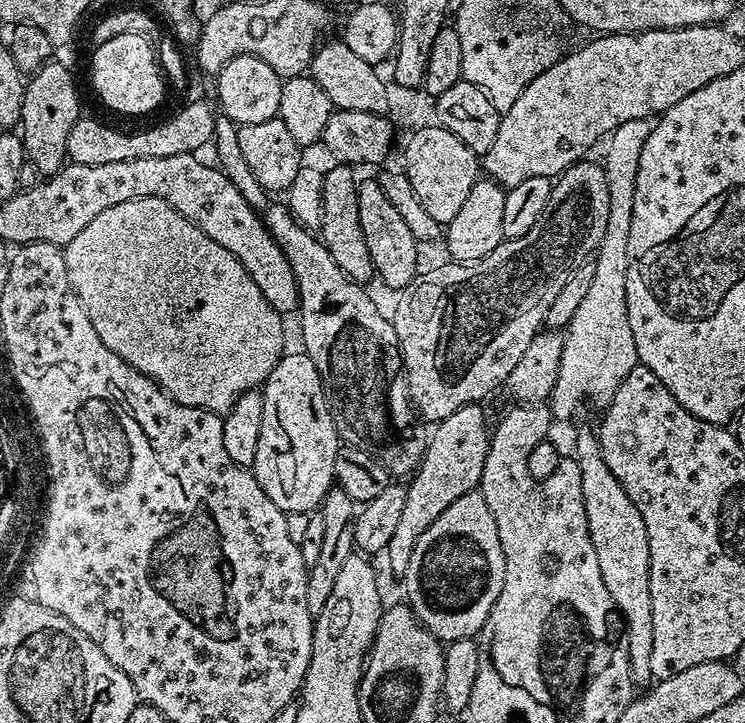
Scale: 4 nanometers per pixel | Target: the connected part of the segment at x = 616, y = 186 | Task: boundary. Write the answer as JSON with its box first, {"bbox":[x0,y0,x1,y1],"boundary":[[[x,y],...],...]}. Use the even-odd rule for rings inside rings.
{"bbox":[550,118,652,421],"boundary":[[[630,118],[609,132],[603,145],[602,163],[606,190],[610,192],[610,214],[606,217],[606,234],[602,234],[594,253],[594,280],[590,282],[590,290],[586,290],[582,304],[563,333],[562,358],[550,397],[552,415],[557,421],[570,419],[583,400],[611,400],[622,378],[626,378],[638,362],[626,306],[626,266],[638,158],[642,156],[642,146],[651,134],[652,126],[651,119]]]}

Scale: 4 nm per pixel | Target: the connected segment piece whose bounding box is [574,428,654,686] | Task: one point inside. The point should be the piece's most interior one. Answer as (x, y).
(621, 544)

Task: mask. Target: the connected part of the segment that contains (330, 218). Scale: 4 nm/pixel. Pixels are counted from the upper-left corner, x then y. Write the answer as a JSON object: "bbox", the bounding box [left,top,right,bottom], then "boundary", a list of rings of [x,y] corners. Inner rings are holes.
{"bbox":[318,162,374,282],"boundary":[[[343,162],[333,165],[329,172],[323,173],[318,235],[324,241],[326,250],[330,250],[330,258],[338,262],[338,266],[351,280],[368,282],[364,280],[373,279],[374,273],[370,250],[366,250],[366,238],[362,238],[362,222],[358,222],[358,179],[349,165]]]}

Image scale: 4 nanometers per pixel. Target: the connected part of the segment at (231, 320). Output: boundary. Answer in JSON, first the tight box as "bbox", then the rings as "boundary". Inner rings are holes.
{"bbox":[64,196,286,414],"boundary":[[[139,196],[136,200],[127,200],[121,204],[110,206],[102,210],[90,221],[83,230],[74,237],[64,248],[64,261],[68,277],[72,283],[72,288],[78,294],[82,306],[88,312],[90,322],[94,322],[94,330],[118,358],[122,358],[132,368],[137,368],[144,376],[159,384],[169,396],[173,396],[180,404],[194,406],[195,408],[205,408],[217,414],[223,414],[232,407],[233,402],[240,397],[243,392],[250,392],[259,389],[267,380],[270,370],[279,362],[280,357],[286,351],[284,345],[284,324],[281,313],[275,312],[266,302],[262,290],[254,286],[250,274],[242,266],[230,250],[218,246],[214,238],[210,238],[196,224],[191,224],[181,212],[175,212],[166,201],[158,199],[156,196]]]}

